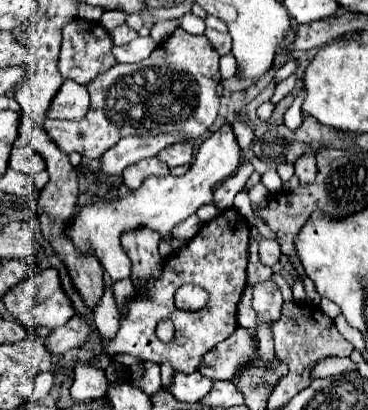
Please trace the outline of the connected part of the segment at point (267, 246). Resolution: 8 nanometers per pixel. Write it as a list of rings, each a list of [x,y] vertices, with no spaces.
[[[259,239],[259,255],[261,255],[263,265],[273,267],[273,265],[279,261],[281,249],[279,249],[277,241],[271,241],[271,239]]]

